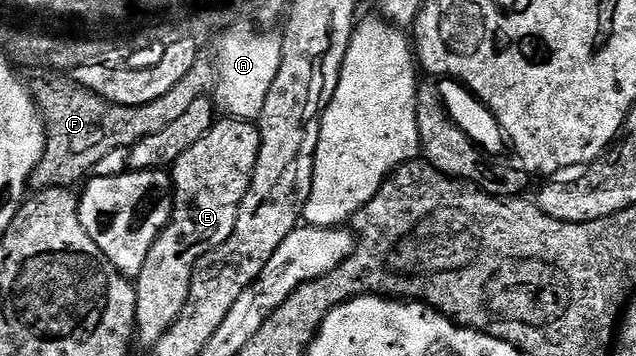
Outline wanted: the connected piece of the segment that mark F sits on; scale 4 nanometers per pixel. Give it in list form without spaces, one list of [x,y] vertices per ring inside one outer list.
[[[201,56],[193,64],[193,69],[170,92],[165,92],[161,100],[140,106],[113,104],[81,88],[63,72],[36,73],[32,77],[35,79],[29,82],[29,89],[35,107],[43,116],[47,143],[43,155],[31,172],[30,189],[38,192],[49,188],[74,187],[74,182],[82,183],[94,171],[98,161],[109,155],[109,152],[115,149],[127,150],[145,140],[145,136],[153,136],[153,132],[161,132],[161,128],[174,124],[193,105],[193,100],[206,98],[212,93],[215,67],[216,63],[210,57]]]

